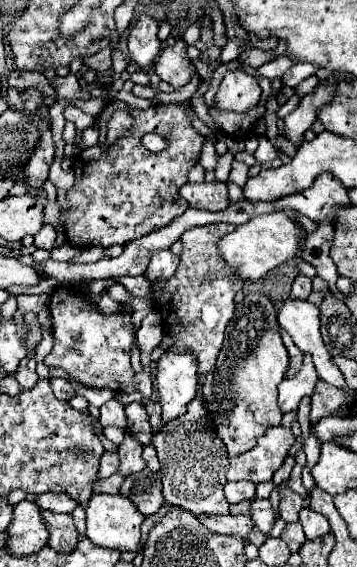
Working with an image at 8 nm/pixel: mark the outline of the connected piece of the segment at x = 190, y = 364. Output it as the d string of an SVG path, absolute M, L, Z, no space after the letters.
M165 351L157 361L157 387L163 407L161 417L165 421L181 417L199 389L195 355Z

